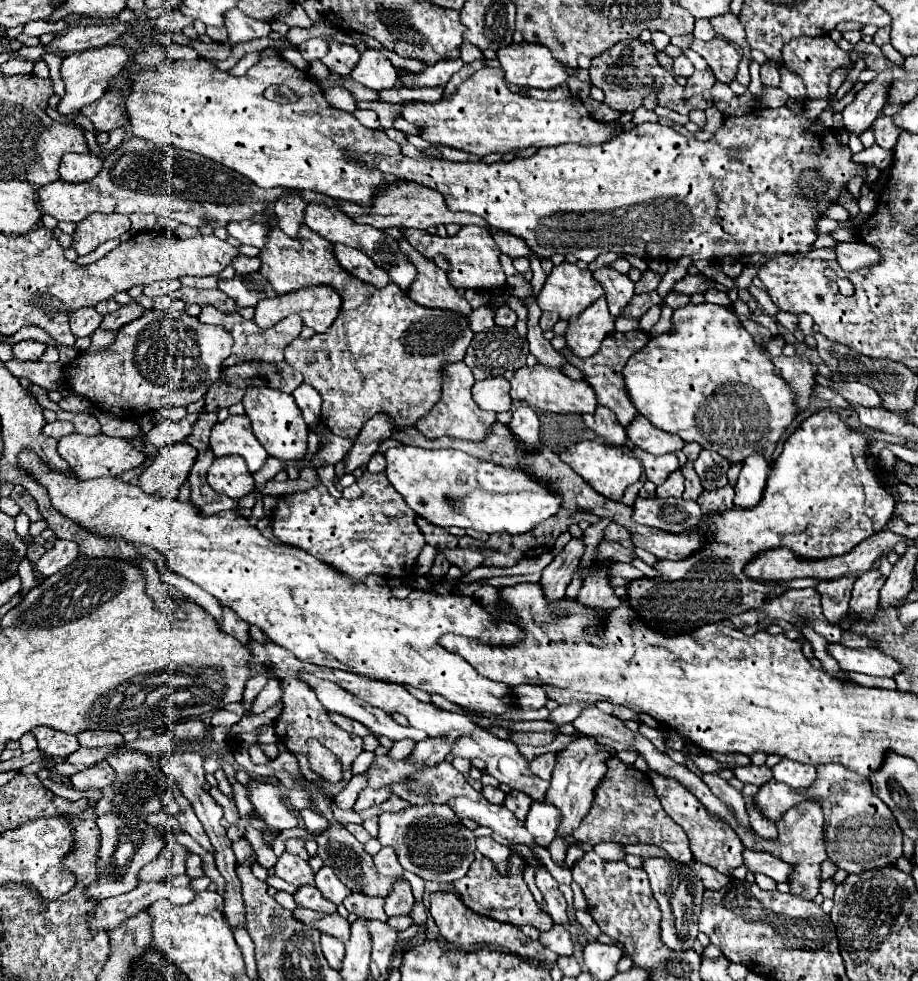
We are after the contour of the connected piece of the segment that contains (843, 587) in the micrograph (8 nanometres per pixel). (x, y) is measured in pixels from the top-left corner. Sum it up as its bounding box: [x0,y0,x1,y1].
[816,574,858,624]

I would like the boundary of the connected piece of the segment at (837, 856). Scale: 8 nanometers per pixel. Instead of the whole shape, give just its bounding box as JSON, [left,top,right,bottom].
[802,764,902,874]

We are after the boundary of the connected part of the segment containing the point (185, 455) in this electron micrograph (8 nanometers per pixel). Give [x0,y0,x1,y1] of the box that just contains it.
[138,444,198,494]

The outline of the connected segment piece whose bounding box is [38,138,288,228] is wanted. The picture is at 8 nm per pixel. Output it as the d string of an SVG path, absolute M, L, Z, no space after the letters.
M130 138L122 142L114 152L104 158L104 166L98 176L82 184L66 184L62 180L46 184L38 190L40 208L44 214L64 222L82 222L94 212L102 214L156 214L174 218L186 226L226 226L232 220L248 220L256 214L264 214L270 204L288 194L286 188L264 190L254 186L246 176L222 168L200 154L158 146L142 138Z

